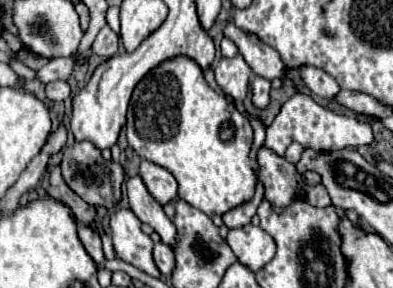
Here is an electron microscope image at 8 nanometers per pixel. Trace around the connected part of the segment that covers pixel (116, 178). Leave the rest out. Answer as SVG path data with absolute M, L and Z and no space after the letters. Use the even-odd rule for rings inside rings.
M83 140L83 142L75 142L73 146L65 148L65 152L63 152L63 180L87 204L115 208L121 202L121 186L125 182L125 168L115 160L107 162L95 144L91 144L89 140Z

